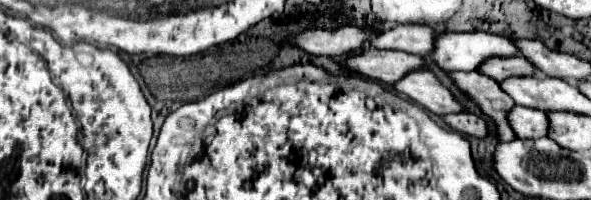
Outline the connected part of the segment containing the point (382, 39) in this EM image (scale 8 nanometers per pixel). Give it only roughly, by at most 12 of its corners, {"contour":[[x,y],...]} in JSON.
{"contour":[[397,25],[371,41],[373,49],[413,55],[433,51],[433,29]]}

